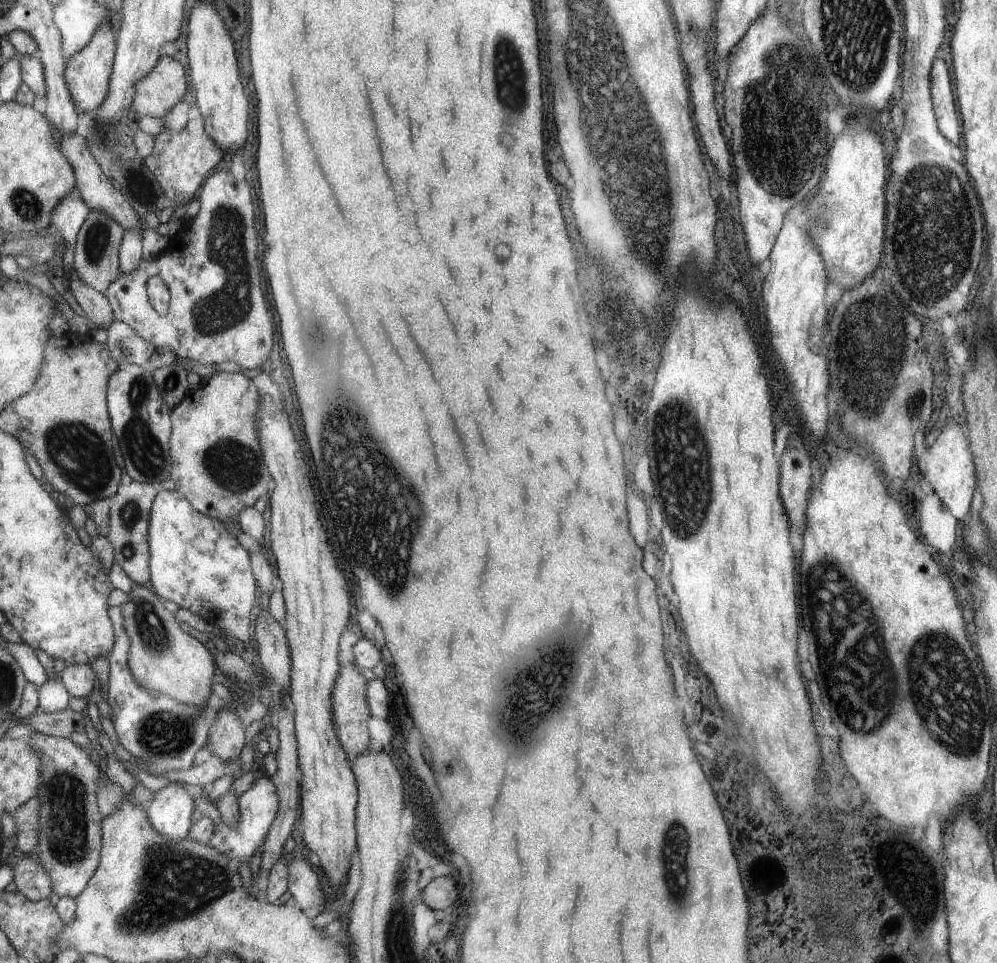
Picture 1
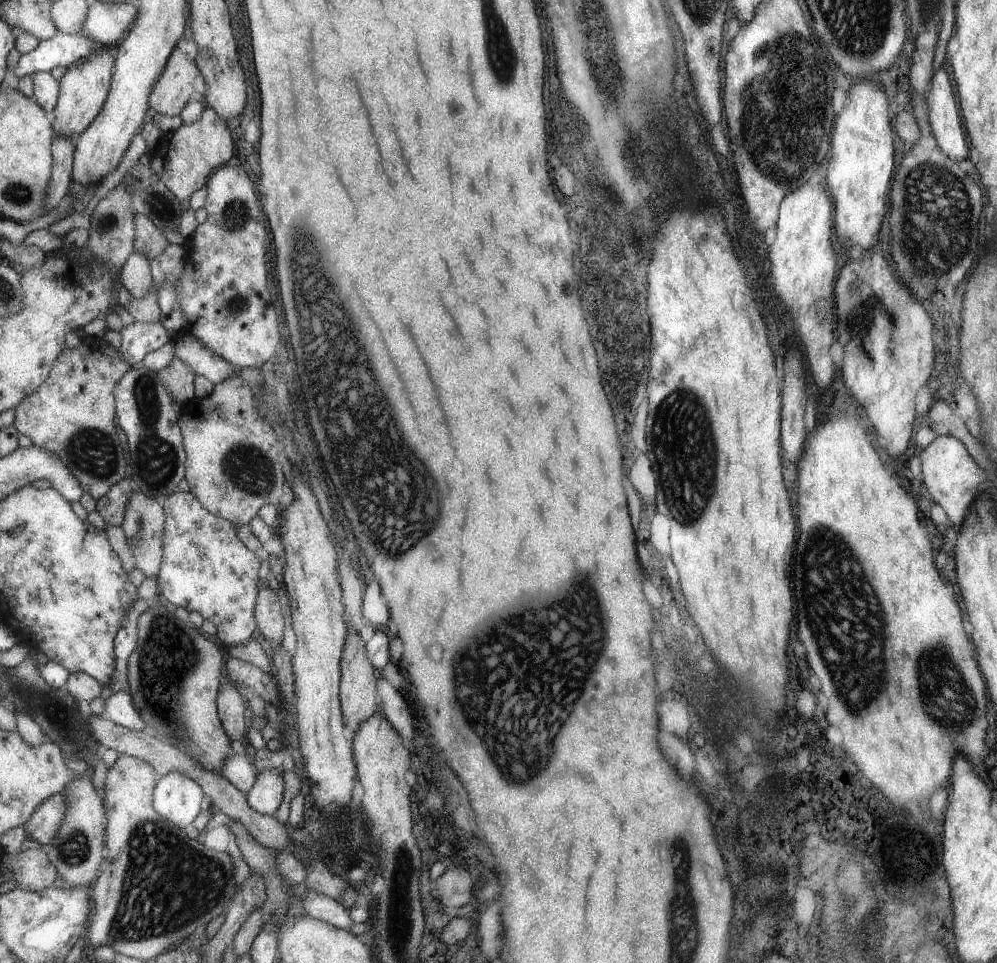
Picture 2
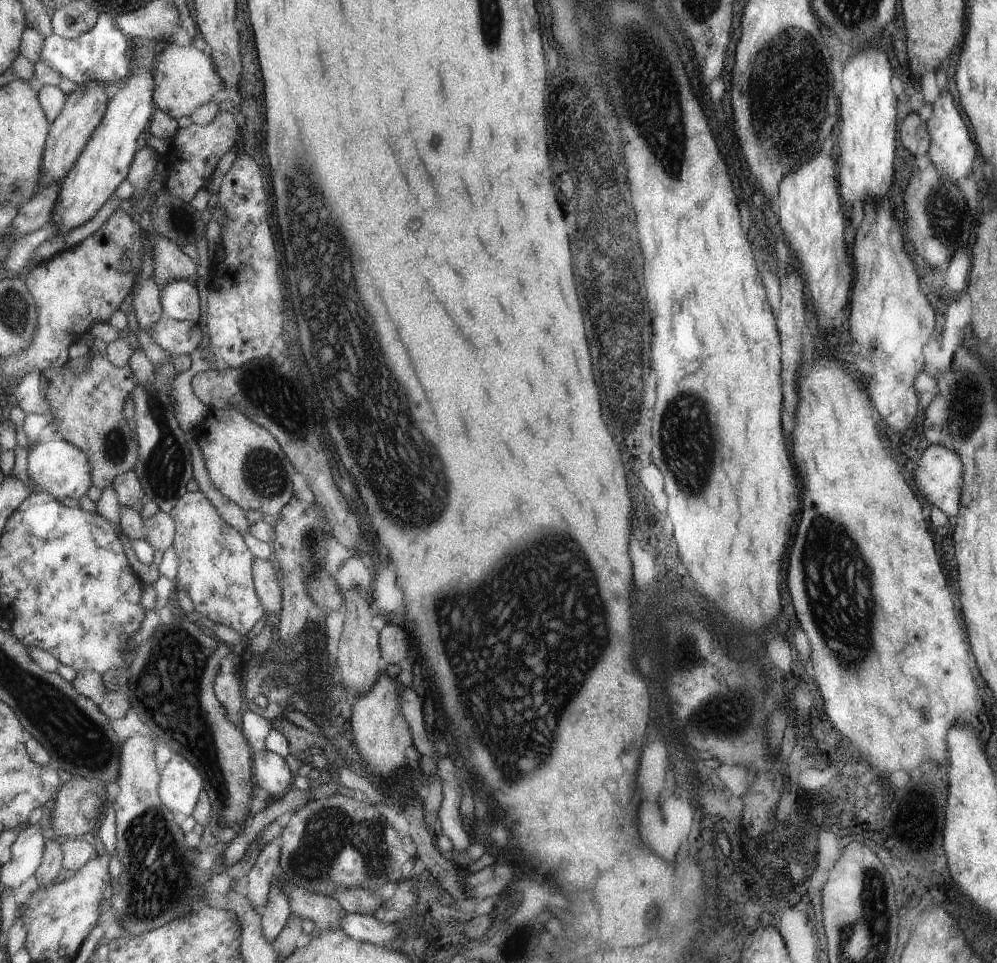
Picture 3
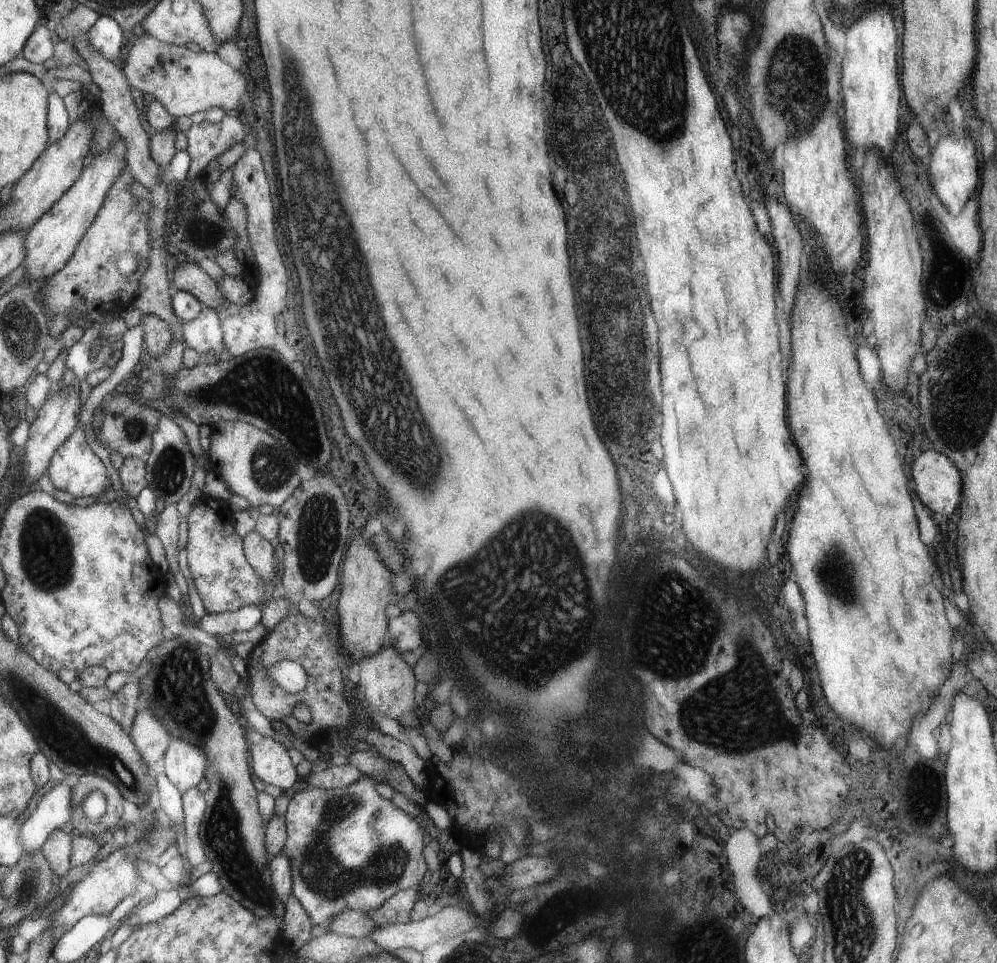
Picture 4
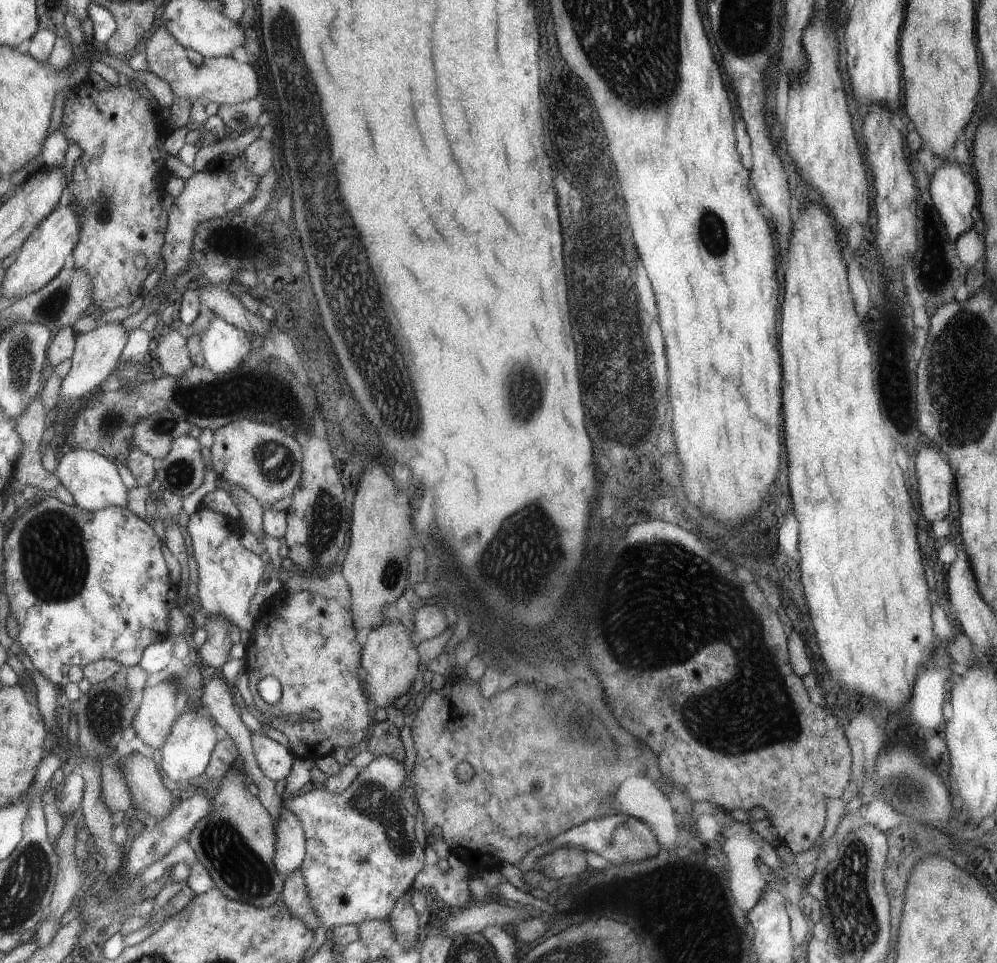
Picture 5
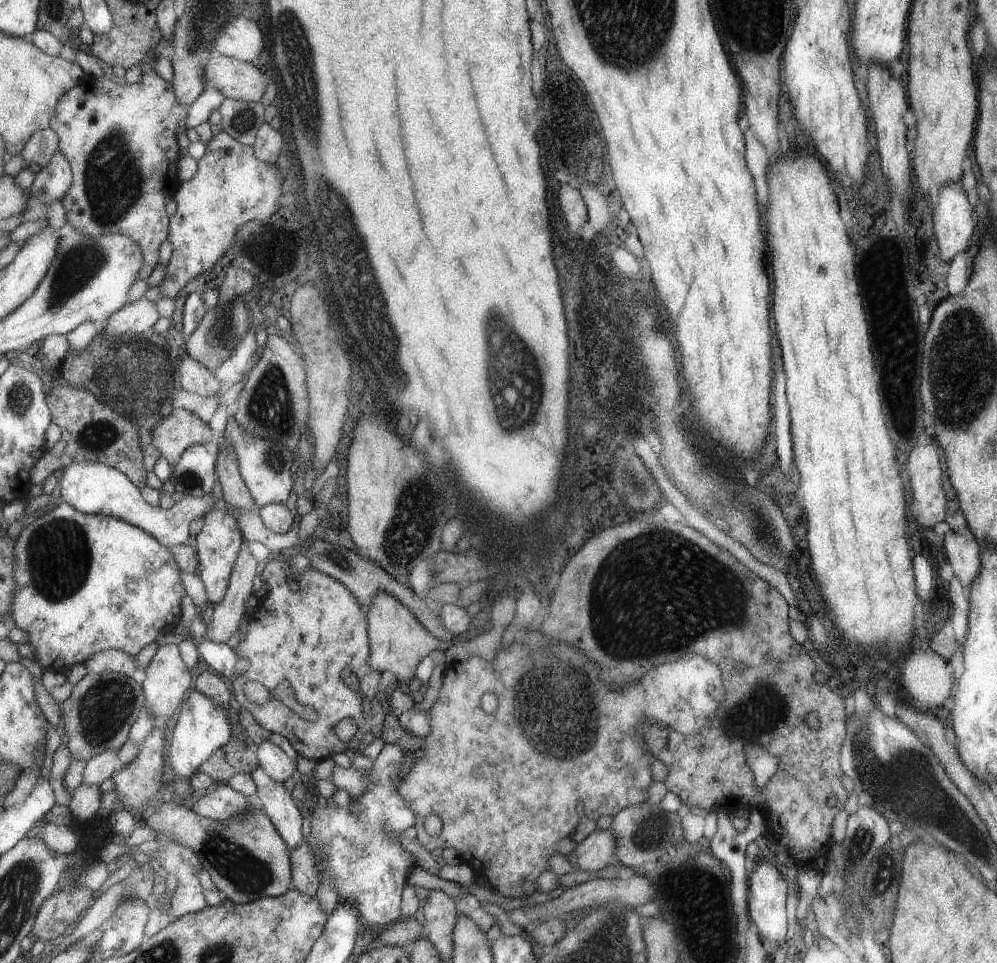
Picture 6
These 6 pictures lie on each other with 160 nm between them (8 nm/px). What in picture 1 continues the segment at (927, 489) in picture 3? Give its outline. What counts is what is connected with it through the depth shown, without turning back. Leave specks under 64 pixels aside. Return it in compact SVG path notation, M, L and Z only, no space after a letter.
M943 426L937 438L930 447L918 458L918 469L922 479L932 486L939 500L947 510L959 521L967 514L971 494L975 490L975 466L973 456L967 450L967 438L959 426Z

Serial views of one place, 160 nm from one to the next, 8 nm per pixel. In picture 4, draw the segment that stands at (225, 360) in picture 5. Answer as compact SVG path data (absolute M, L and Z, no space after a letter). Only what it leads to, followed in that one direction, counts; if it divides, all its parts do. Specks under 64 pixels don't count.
M204 306L195 320L184 323L184 335L188 347L200 353L214 353L216 362L230 357L224 343L222 322L215 309Z

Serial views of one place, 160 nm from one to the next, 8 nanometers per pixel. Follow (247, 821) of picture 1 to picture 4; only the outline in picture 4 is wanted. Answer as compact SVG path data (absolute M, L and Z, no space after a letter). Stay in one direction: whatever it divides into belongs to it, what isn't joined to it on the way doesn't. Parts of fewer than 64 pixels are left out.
M246 727L250 752L250 769L260 784L278 786L283 792L289 790L298 780L297 772L283 750L281 741L260 735L256 730Z

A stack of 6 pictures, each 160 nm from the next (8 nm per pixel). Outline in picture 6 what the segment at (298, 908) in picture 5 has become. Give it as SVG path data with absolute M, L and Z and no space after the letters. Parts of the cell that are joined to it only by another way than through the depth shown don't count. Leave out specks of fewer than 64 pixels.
M303 838L303 841L299 841L297 846L290 848L290 852L291 888L310 897L315 896L320 883L320 876L314 863L312 848Z

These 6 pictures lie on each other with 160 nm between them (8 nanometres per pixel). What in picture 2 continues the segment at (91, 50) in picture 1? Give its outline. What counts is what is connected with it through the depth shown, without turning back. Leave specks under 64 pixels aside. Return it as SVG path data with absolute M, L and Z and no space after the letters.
M102 51L91 59L78 62L65 72L60 80L60 100L52 113L54 132L76 138L93 125L105 102L108 101L112 89L112 78L116 68L115 58L113 54Z

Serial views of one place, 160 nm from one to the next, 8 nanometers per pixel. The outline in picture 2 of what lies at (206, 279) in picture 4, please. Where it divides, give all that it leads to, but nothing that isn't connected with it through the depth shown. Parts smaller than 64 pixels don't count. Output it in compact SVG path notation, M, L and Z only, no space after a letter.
M135 214L135 248L136 252L143 252L149 261L155 260L159 254L165 252L169 246L163 230L160 230L143 214Z

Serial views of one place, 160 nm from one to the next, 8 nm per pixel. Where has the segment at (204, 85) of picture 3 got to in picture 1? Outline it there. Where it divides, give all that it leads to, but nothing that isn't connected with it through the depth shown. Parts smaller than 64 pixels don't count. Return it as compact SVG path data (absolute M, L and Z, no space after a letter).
M161 57L156 68L137 84L133 110L140 117L164 117L187 94L188 73L179 60Z

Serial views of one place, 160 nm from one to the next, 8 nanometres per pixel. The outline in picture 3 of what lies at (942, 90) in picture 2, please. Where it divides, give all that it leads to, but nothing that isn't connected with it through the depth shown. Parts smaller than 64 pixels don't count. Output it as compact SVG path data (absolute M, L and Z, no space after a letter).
M941 94L939 98L933 97L928 102L931 102L932 110L926 122L930 138L926 154L940 175L947 177L951 182L957 182L961 176L967 176L971 172L971 162L977 152L975 144L969 138L969 130L965 122L961 120L961 114L953 106L949 94Z

